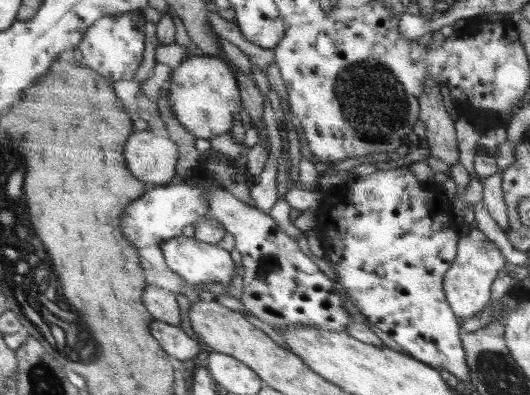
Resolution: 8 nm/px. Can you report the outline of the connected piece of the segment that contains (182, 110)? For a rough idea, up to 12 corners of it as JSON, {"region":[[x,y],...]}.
{"region":[[199,52],[171,73],[168,102],[196,138],[230,133],[240,84]]}

